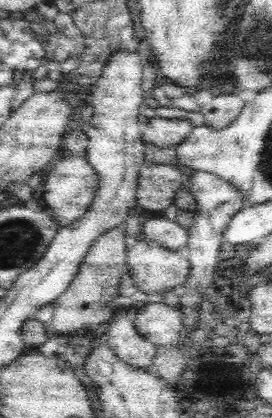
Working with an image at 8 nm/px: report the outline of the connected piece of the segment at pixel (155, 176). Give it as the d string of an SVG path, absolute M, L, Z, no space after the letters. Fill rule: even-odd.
M151 164L140 167L135 202L140 208L158 212L172 203L178 209L194 212L194 197L185 184L187 171L180 166Z

